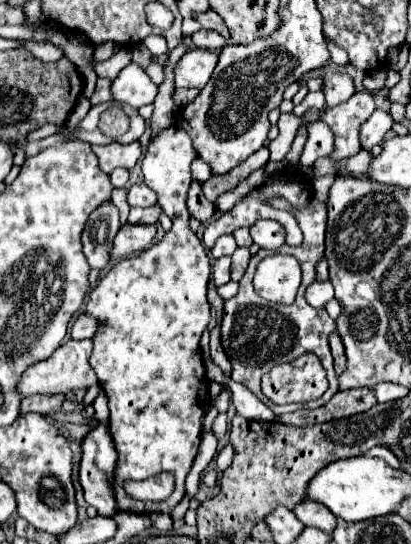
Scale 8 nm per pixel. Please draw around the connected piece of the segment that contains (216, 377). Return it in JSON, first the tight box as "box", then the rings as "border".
{"box":[204,358,226,384],"border":[[[210,358],[204,360],[204,366],[206,366],[206,376],[208,376],[210,380],[220,382],[220,384],[226,384],[226,380],[224,380],[224,376],[222,376],[222,370],[220,370],[220,368],[210,360]]]}

